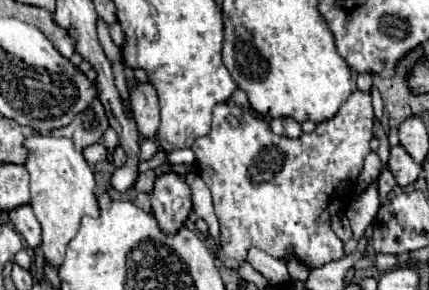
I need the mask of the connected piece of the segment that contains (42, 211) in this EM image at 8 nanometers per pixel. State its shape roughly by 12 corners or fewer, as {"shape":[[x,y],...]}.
{"shape":[[65,137],[25,139],[41,249],[61,265],[81,217],[95,177]]}

